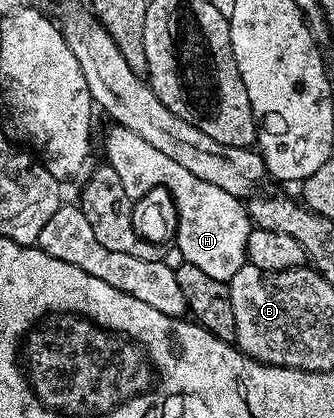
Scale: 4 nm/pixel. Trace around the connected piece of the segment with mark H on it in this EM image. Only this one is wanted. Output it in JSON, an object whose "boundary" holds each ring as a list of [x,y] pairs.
{"boundary":[[[112,125],[105,138],[106,161],[117,171],[125,194],[137,201],[154,187],[165,187],[175,200],[178,226],[175,246],[186,263],[198,266],[209,278],[229,282],[243,264],[248,263],[247,243],[253,227],[247,214],[247,205],[240,197],[221,190],[177,166],[173,158],[165,158],[161,150],[154,149],[140,135],[127,127]]]}

